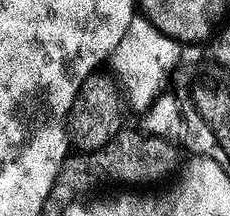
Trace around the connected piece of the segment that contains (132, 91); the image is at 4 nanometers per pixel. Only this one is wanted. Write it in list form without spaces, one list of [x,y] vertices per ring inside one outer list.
[[[134,25],[123,37],[123,41],[112,54],[114,76],[125,92],[126,100],[141,113],[148,112],[165,93],[181,59],[182,44],[148,25]]]

